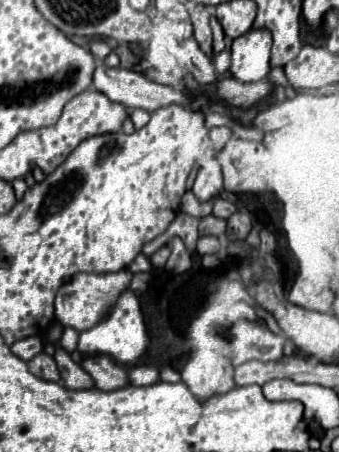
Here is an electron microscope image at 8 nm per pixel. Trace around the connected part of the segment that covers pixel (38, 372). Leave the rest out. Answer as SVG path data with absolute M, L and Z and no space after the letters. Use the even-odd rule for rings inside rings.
M38 353L36 357L32 357L28 361L28 371L44 381L60 381L60 371L58 365L54 361L54 357L50 357L48 353Z

